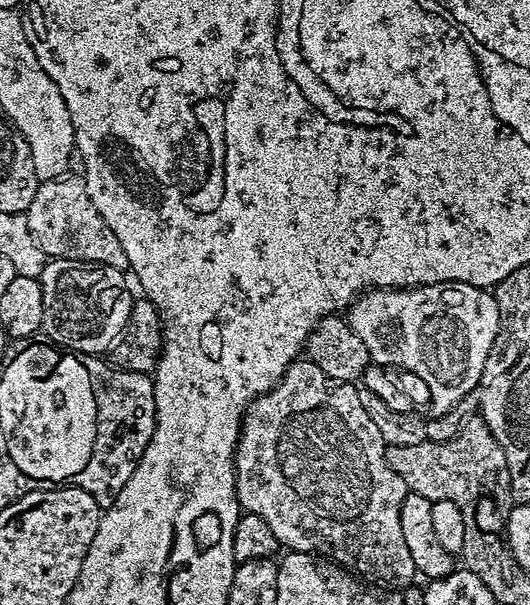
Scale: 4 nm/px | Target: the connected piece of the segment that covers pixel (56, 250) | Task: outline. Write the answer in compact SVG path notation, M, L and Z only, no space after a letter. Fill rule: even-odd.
M72 177L41 182L38 192L34 192L34 201L26 212L34 240L38 240L42 252L49 259L69 258L79 262L97 262L100 266L127 271L126 252L118 236L114 236L114 232L110 232L110 224L98 216L98 208L94 208L94 200L90 200L90 192L83 177Z

